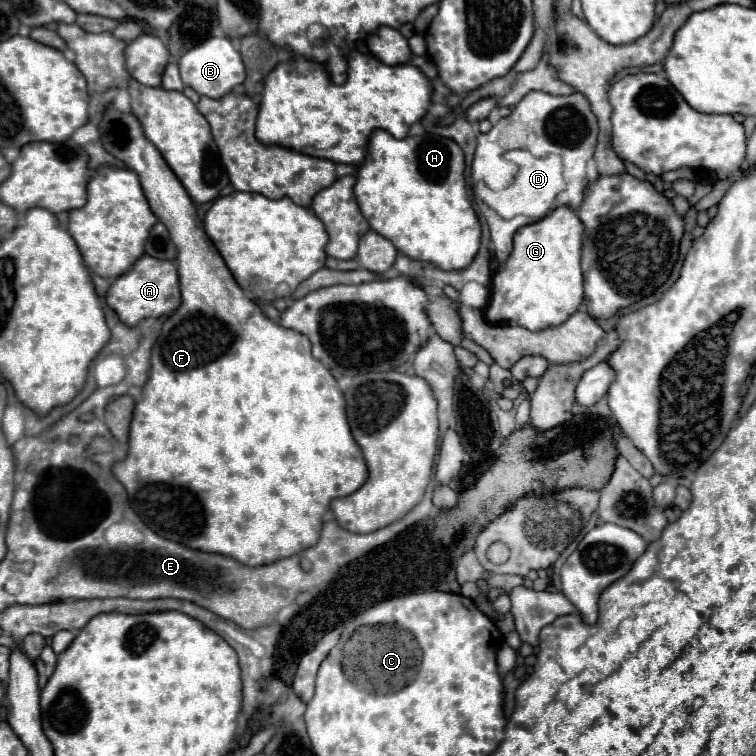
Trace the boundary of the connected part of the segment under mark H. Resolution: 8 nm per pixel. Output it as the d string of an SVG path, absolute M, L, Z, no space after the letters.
M375 130L369 136L367 154L359 166L353 192L369 226L387 240L391 240L399 252L411 258L437 262L443 270L459 270L471 264L481 242L481 224L467 196L463 172L465 156L453 140L447 140L431 132L397 140L385 130Z

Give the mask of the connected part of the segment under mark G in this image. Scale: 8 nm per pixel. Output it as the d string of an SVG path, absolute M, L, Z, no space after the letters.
M555 208L543 220L519 228L515 232L515 244L507 262L491 278L489 304L483 310L487 322L511 322L527 330L547 330L563 324L571 314L575 314L583 302L583 274L581 274L581 238L583 224L573 208Z

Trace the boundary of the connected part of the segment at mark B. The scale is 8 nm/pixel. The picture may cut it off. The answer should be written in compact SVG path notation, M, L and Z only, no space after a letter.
M211 36L205 42L187 50L179 60L179 70L187 86L191 86L201 96L209 96L209 98L223 98L245 80L245 66L241 54L237 52L235 44L225 36Z

